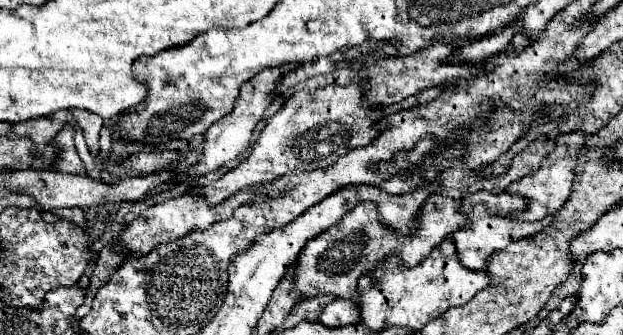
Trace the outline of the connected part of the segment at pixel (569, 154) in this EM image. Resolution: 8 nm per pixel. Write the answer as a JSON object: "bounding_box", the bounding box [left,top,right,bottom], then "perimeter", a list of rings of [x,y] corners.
{"bounding_box":[505,133,587,221],"perimeter":[[[563,133],[563,135],[559,135],[559,139],[555,143],[555,149],[541,161],[541,167],[537,171],[519,179],[519,181],[515,181],[515,183],[511,183],[505,189],[509,195],[519,195],[519,197],[525,197],[525,201],[527,201],[527,207],[521,213],[515,213],[517,219],[523,219],[523,221],[543,219],[543,217],[555,213],[567,201],[567,197],[571,193],[571,181],[573,181],[573,169],[575,169],[577,153],[579,153],[579,149],[583,149],[585,139],[587,137],[583,133]]]}

